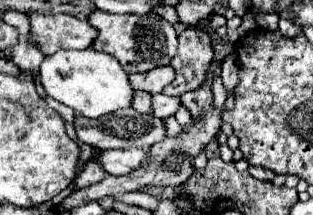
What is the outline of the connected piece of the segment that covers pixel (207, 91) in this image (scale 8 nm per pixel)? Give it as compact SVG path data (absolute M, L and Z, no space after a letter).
M216 61L210 63L210 71L206 77L206 83L194 91L186 91L182 95L182 105L192 113L192 119L200 119L204 111L214 107L214 93L212 93L212 83L214 83L214 69Z

